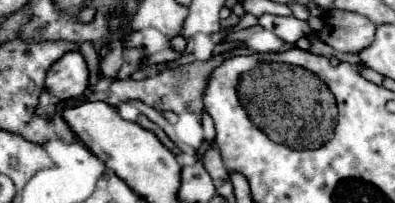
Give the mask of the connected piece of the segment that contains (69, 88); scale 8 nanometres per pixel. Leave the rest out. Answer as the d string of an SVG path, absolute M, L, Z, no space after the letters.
M66 52L46 76L46 88L60 100L80 96L88 88L88 66L80 52Z

